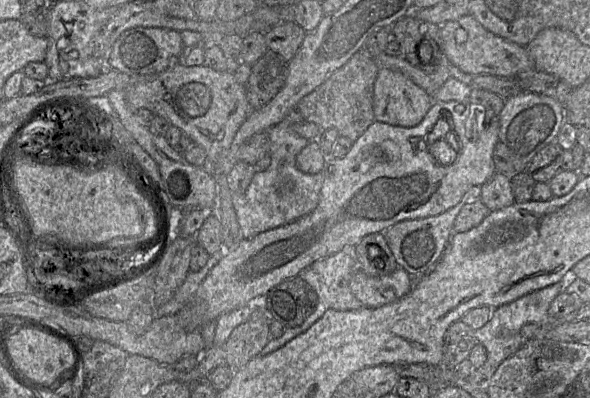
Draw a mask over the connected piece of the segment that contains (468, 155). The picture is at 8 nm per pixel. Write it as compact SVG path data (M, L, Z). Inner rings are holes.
M447 101L447 102L433 102L432 107L425 115L423 120L414 127L400 127L400 126L393 126L387 123L374 121L367 130L356 140L354 141L351 149L349 152L342 158L335 158L335 157L328 157L327 162L324 167L325 178L324 183L321 189L319 202L317 207L309 214L292 221L286 225L280 226L278 228L268 230L262 232L251 239L243 239L240 244L232 251L227 252L226 255L219 261L219 263L214 266L211 271L208 273L196 294L192 298L192 300L182 308L176 315L177 315L177 322L186 332L193 332L196 330L200 330L203 325L206 323L217 320L218 317L224 313L228 313L235 309L241 308L246 305L250 305L255 303L257 300L265 296L273 287L277 286L281 282L296 277L301 274L301 272L309 267L315 261L331 256L340 250L343 249L345 245L358 245L361 240L373 233L384 233L388 228L395 225L398 222L404 220L411 220L411 219L419 219L419 218L426 218L431 216L437 216L445 211L449 210L450 208L456 206L465 195L465 193L472 188L473 186L482 186L485 182L487 182L495 173L496 169L494 166L493 161L493 153L496 144L499 141L499 127L500 121L497 120L496 117L493 117L489 124L485 124L485 116L482 112L482 107L477 105L472 105L470 102L459 102L459 101ZM440 118L446 118L450 125L452 132L449 132L448 135L448 142L452 145L448 146L448 150L453 150L456 153L455 160L449 165L440 164L429 152L429 146L432 144L427 143L427 136L434 128L436 122Z

